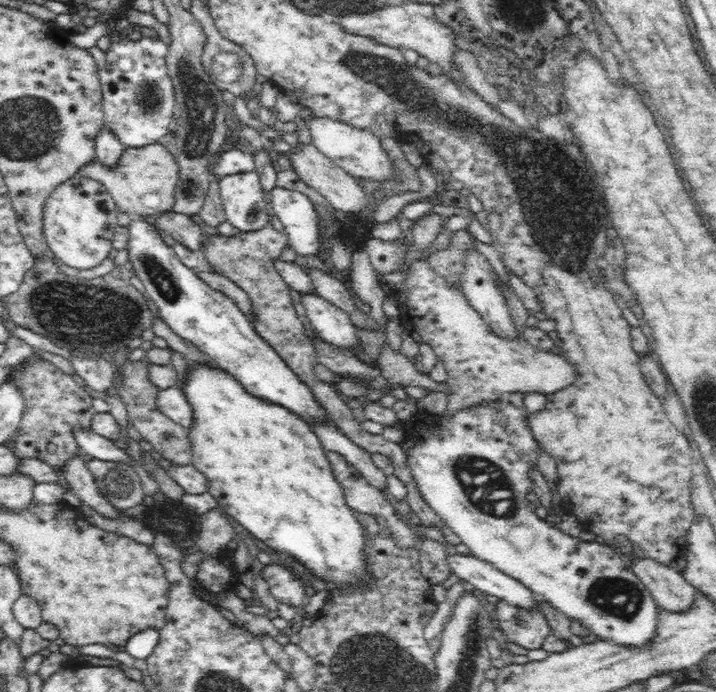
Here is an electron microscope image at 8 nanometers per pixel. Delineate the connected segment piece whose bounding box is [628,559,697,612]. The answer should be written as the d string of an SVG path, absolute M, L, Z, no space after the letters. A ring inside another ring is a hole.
M636 559L628 562L628 566L652 593L660 608L669 612L685 612L695 602L697 591L694 586L672 565L651 559Z

